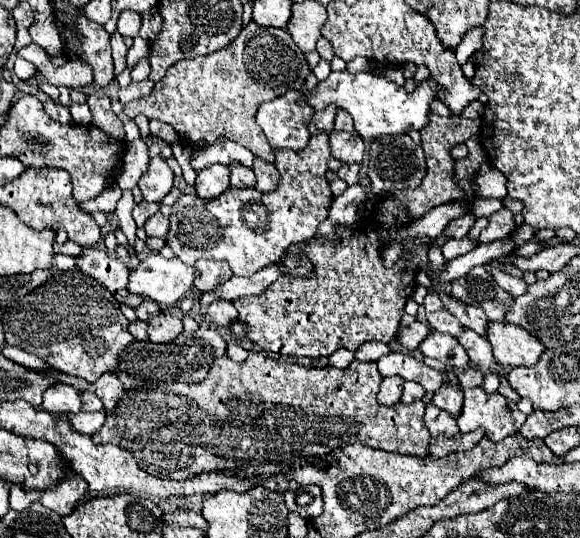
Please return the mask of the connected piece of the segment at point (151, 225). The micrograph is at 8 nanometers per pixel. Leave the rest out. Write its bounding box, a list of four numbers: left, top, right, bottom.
[145,206,171,240]

